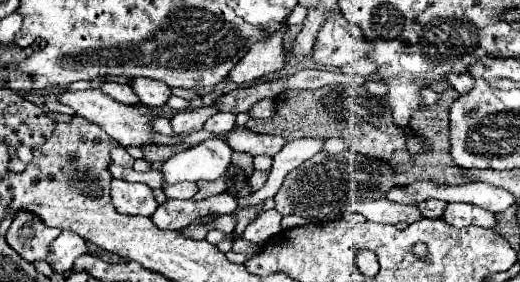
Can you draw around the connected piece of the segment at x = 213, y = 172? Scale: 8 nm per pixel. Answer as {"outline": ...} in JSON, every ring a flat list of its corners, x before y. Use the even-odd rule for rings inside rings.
{"outline":[[213,135,203,143,175,153,173,161,165,161,163,175,165,185,189,181,215,181,223,175,231,163,233,149,227,145,225,135]]}

